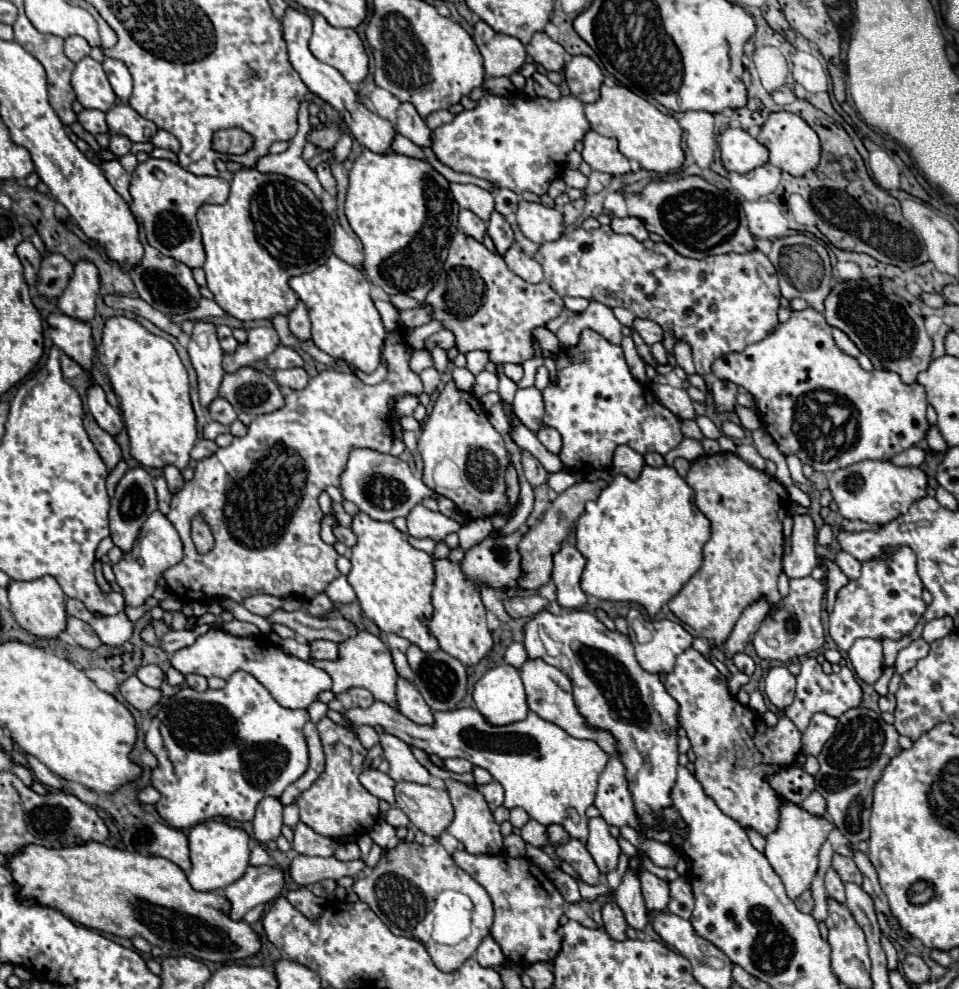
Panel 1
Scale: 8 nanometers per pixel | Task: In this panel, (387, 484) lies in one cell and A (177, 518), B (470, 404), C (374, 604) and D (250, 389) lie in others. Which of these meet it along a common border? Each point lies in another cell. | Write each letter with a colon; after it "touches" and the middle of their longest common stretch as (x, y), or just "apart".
A: touches (348, 459)
B: touches (454, 504)
C: touches (375, 519)
D: apart

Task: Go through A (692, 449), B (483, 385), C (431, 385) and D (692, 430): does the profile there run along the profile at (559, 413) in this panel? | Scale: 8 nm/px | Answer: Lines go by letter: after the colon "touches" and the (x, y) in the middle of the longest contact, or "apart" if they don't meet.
A: touches (674, 448)
B: apart
C: apart
D: touches (681, 430)

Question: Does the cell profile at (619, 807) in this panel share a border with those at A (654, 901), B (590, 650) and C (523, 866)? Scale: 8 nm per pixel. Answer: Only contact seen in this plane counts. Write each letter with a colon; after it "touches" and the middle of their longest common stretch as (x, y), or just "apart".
A: apart
B: touches (628, 789)
C: apart

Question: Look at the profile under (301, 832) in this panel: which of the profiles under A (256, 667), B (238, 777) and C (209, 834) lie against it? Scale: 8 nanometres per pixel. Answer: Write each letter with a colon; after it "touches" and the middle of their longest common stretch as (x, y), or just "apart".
A: apart
B: apart
C: apart

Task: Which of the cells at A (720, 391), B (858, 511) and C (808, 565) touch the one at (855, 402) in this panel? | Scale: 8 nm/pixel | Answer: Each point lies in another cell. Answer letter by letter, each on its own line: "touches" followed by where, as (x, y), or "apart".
A: touches (730, 381)
B: touches (858, 461)
C: apart

